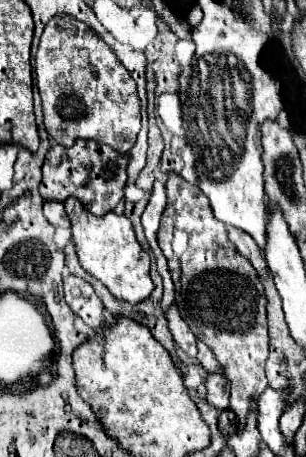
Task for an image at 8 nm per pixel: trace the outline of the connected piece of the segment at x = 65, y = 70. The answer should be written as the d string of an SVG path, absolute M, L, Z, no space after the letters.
M54 16L36 52L36 80L42 96L44 124L54 142L70 148L78 138L92 138L118 152L128 152L140 132L140 100L136 82L110 46L84 22Z

